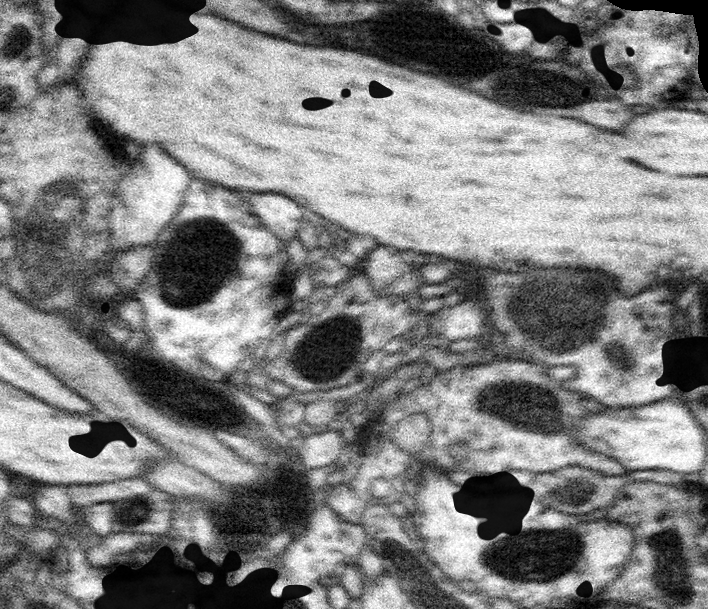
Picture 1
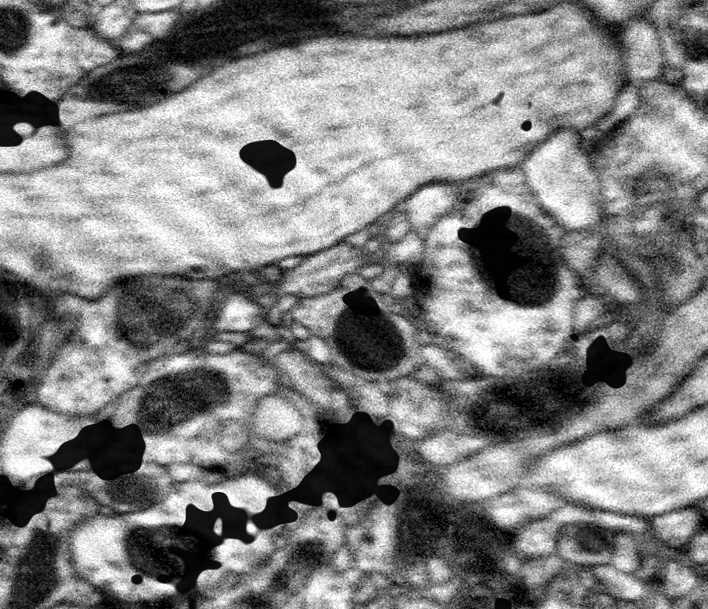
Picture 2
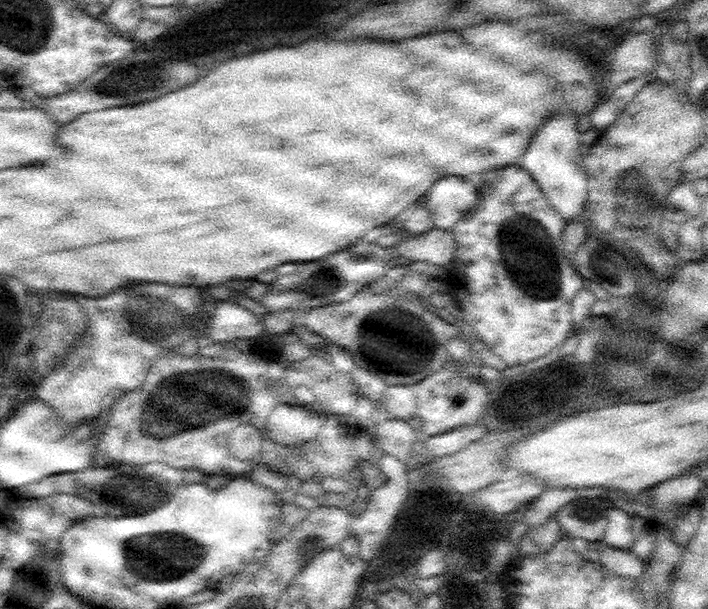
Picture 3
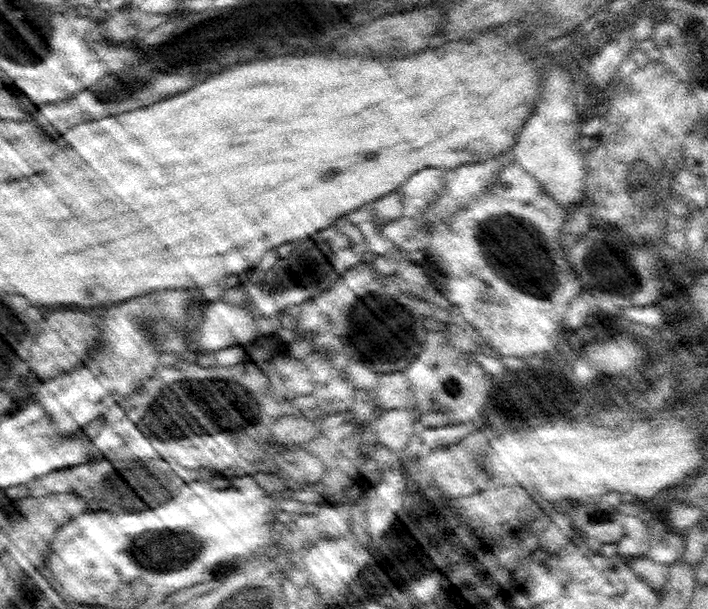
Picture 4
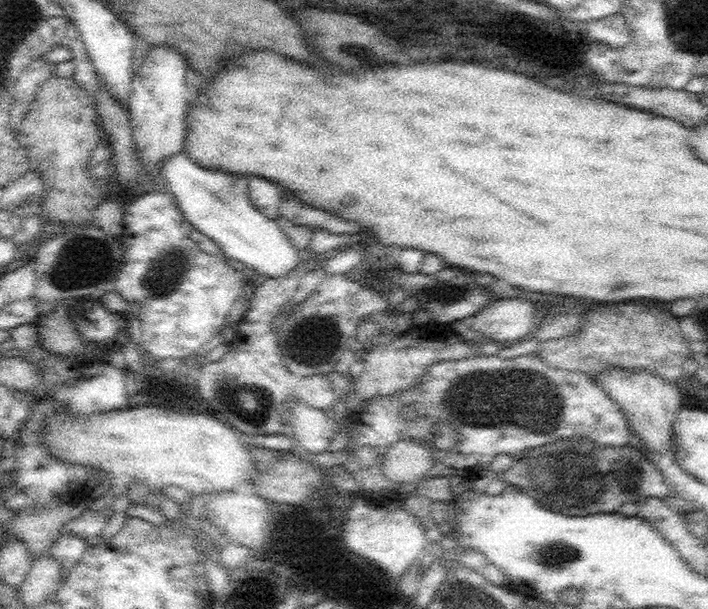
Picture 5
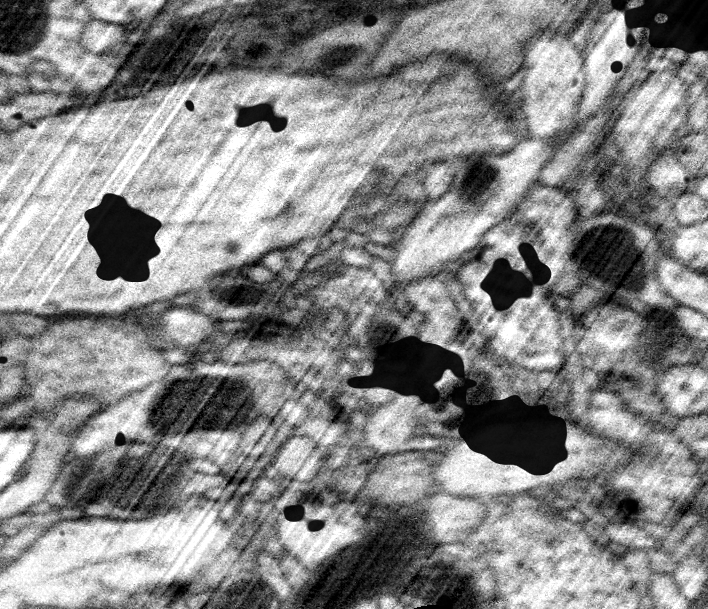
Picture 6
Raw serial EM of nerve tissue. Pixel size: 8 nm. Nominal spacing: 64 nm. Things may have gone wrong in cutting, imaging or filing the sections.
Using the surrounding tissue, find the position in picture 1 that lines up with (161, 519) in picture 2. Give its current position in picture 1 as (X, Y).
(543, 523)

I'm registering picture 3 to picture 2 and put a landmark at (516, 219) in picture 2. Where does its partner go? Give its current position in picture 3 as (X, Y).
(527, 215)

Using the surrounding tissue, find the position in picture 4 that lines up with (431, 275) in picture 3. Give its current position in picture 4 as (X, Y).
(403, 260)

